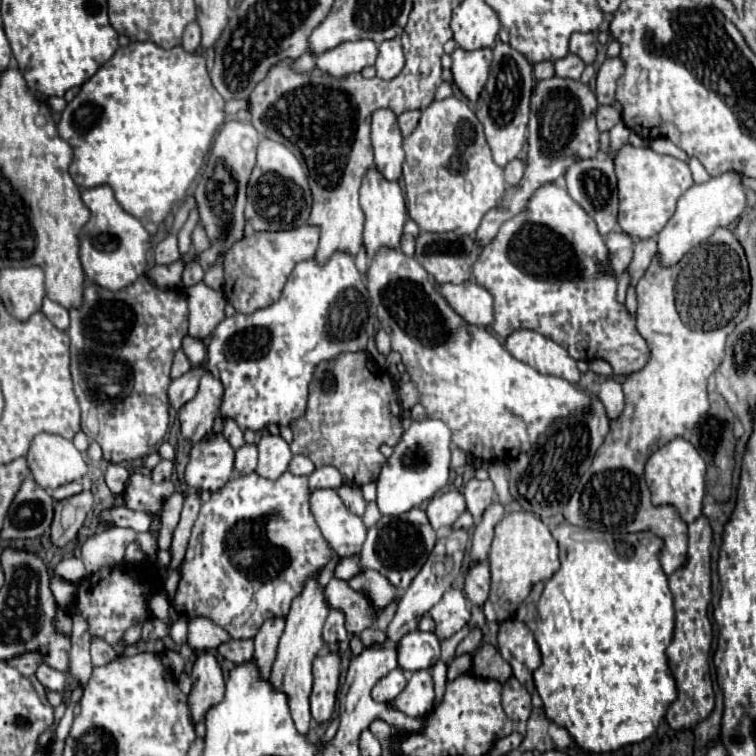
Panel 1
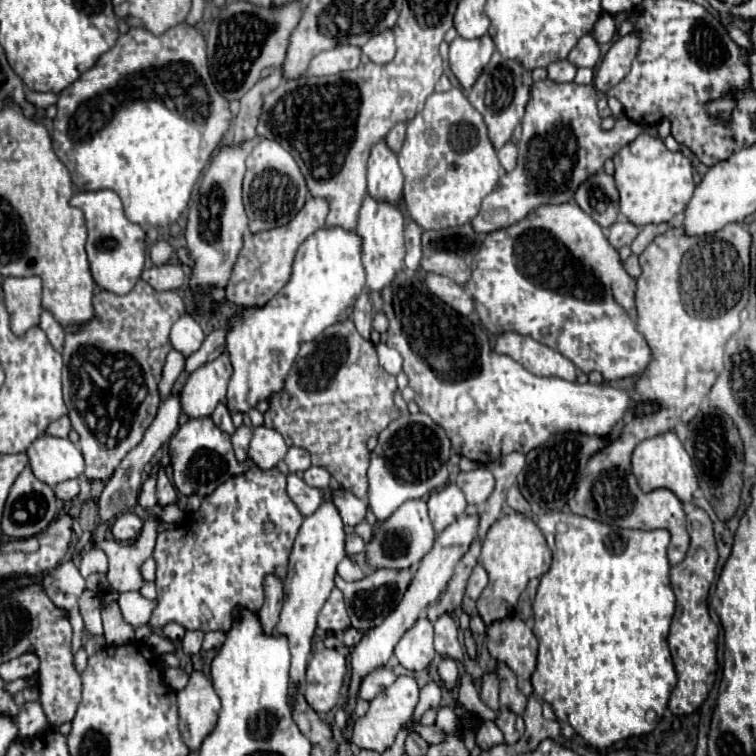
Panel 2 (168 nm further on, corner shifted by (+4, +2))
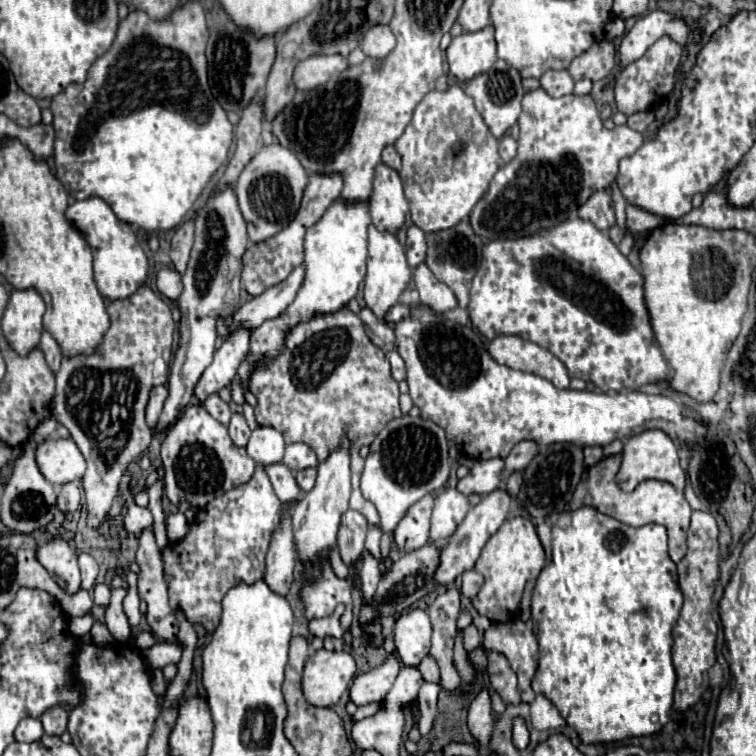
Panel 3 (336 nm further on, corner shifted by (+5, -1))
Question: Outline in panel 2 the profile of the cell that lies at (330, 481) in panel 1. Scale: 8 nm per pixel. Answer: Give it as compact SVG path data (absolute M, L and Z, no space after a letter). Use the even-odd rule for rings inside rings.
M309 467L309 469L305 471L303 479L305 479L307 485L311 485L311 487L315 487L315 489L321 489L321 491L325 491L325 489L331 485L329 473L327 473L325 469L321 469L321 467Z

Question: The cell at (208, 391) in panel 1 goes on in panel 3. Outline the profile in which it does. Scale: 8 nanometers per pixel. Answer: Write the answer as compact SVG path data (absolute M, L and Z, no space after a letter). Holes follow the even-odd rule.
M238 328L214 352L212 364L204 370L202 378L194 388L194 396L200 400L200 404L208 396L218 394L224 386L228 386L236 378L236 370L244 360L244 352L248 350L248 336L250 336L248 330Z

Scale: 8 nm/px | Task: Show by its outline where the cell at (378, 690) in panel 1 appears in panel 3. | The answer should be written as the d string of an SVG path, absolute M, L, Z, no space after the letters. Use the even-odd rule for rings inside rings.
M387 638L383 646L386 646L386 652L388 652L386 662L378 668L354 678L354 684L350 688L350 700L356 706L380 702L388 694L388 690L392 688L392 684L394 684L394 680L400 672L400 664L398 664L398 658L396 658L393 639Z

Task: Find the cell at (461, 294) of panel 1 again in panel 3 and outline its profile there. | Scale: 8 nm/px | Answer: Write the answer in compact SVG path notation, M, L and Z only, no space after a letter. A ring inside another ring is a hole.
M420 264L414 270L414 282L420 292L420 300L436 312L450 312L458 306L454 292L444 282L436 280L436 276L428 270L426 264Z

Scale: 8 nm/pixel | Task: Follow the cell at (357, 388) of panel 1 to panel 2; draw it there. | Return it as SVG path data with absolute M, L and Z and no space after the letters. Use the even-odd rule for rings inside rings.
M351 319L341 321L325 329L321 337L301 345L297 361L285 379L285 389L277 397L269 397L269 409L263 413L265 427L279 431L289 447L307 449L313 465L329 469L345 491L365 499L367 439L379 435L401 415L393 401L395 391L395 377L381 369L375 345L357 333Z

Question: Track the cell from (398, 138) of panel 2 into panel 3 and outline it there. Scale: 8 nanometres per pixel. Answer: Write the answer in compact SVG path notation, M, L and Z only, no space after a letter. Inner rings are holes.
M386 146L386 148L384 148L384 152L382 152L382 162L384 162L386 166L394 168L394 170L400 168L400 156L398 156L398 152L396 152L394 146Z

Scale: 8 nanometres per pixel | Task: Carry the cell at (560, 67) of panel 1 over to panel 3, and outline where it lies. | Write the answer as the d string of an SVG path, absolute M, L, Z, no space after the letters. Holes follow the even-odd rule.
M548 70L548 72L544 72L542 78L540 78L540 84L550 96L572 94L572 90L574 90L574 80L566 70Z

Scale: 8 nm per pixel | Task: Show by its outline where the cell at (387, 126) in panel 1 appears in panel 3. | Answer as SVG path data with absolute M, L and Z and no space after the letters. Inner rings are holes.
M378 164L370 196L370 216L376 228L396 232L406 218L408 202L404 198L400 176L394 168Z

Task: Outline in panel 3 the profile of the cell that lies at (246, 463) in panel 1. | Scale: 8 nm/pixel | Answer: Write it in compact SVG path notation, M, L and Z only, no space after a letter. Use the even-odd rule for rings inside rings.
M232 414L232 420L228 424L228 432L230 432L230 440L236 444L236 446L246 446L248 444L248 438L250 438L250 428L244 420L242 414Z

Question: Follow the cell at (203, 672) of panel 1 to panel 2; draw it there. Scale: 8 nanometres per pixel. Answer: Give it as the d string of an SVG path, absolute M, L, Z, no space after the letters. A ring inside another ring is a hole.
M195 671L189 677L187 687L177 693L177 707L181 741L185 741L189 751L199 751L201 741L205 741L205 737L209 737L209 733L215 729L221 707L209 677Z

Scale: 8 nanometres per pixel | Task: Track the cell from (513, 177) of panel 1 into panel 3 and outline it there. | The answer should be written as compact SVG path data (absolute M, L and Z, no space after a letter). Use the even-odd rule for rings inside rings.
M504 136L500 140L500 158L504 164L508 164L516 156L516 140L512 136Z

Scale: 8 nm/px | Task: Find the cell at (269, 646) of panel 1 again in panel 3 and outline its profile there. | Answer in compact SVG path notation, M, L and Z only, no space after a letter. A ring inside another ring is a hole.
M284 504L280 528L274 532L274 538L266 556L264 582L268 584L268 588L280 596L286 596L290 590L290 584L294 582L294 566L296 566L296 554L294 554L292 526L290 526L290 506Z

